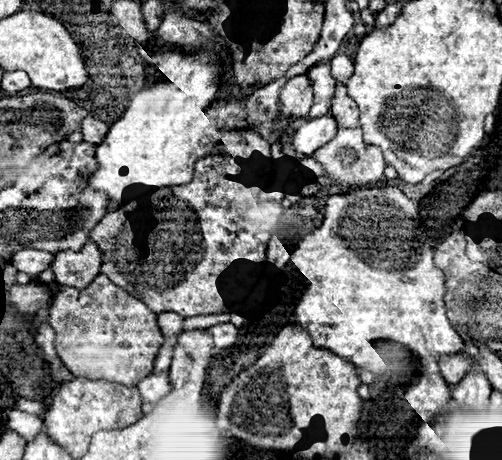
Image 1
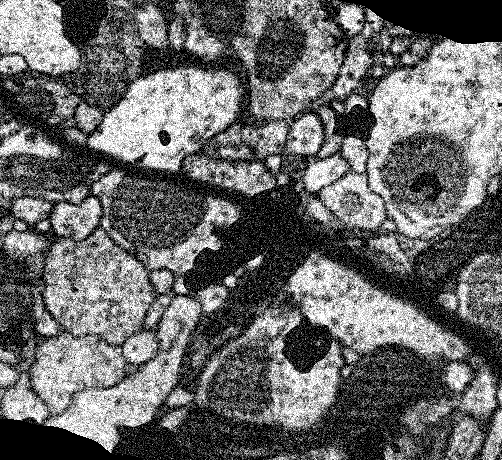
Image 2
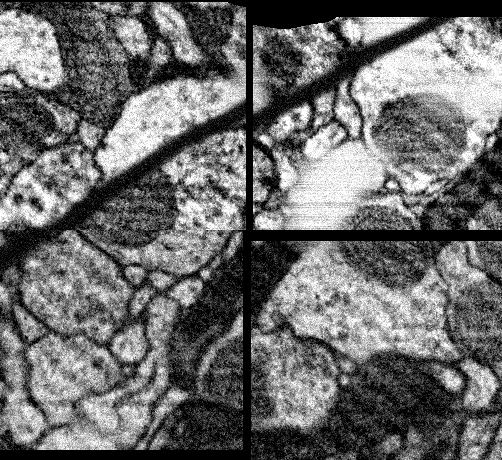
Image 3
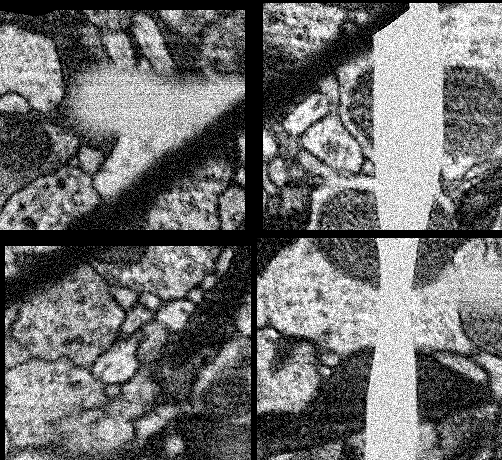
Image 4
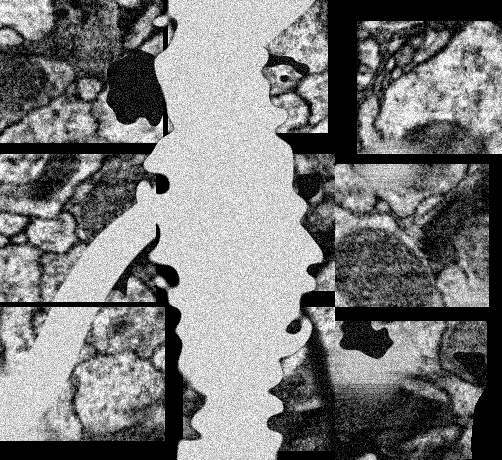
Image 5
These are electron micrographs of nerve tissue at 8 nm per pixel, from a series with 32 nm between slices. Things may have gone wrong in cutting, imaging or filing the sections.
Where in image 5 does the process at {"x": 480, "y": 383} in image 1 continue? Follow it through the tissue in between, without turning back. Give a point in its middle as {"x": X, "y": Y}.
{"x": 468, "y": 400}

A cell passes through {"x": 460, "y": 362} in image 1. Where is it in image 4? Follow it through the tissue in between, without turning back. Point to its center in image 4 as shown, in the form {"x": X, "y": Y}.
{"x": 455, "y": 363}

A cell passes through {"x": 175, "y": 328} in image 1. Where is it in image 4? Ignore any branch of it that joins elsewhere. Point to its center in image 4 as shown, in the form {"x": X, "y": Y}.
{"x": 126, "y": 299}

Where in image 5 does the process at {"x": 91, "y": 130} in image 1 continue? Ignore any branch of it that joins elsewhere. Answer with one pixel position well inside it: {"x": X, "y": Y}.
{"x": 87, "y": 88}

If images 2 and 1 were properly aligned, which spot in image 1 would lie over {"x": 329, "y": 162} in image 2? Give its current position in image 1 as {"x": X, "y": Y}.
{"x": 320, "y": 121}

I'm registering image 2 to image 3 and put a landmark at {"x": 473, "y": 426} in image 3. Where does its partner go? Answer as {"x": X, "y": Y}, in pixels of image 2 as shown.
{"x": 469, "y": 423}

